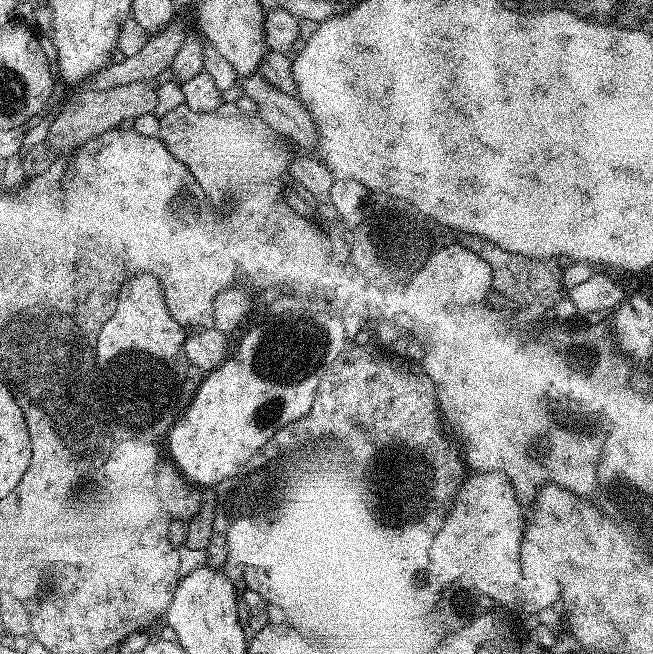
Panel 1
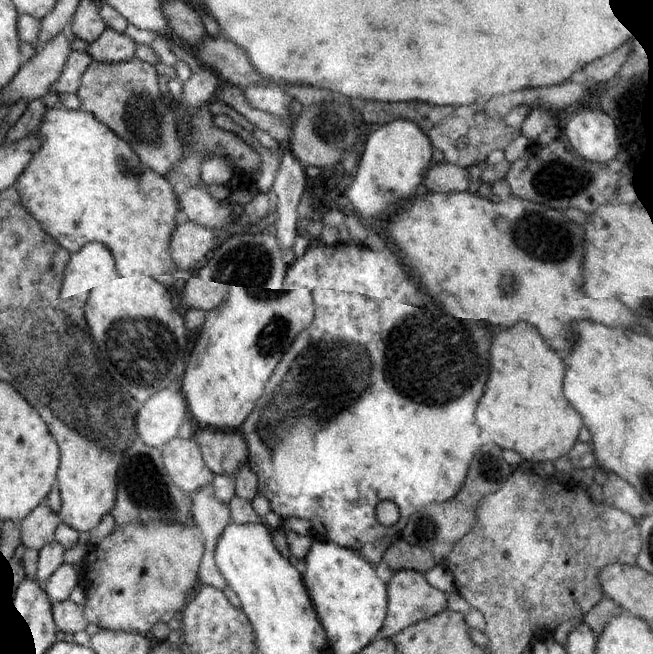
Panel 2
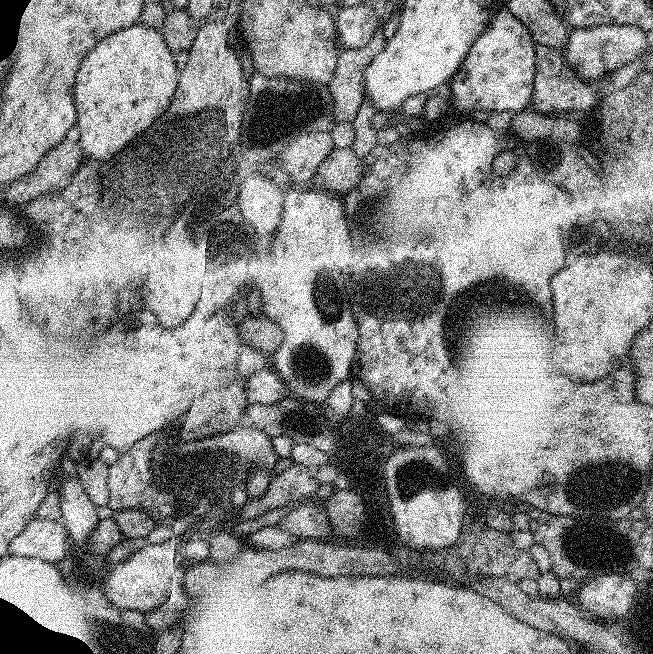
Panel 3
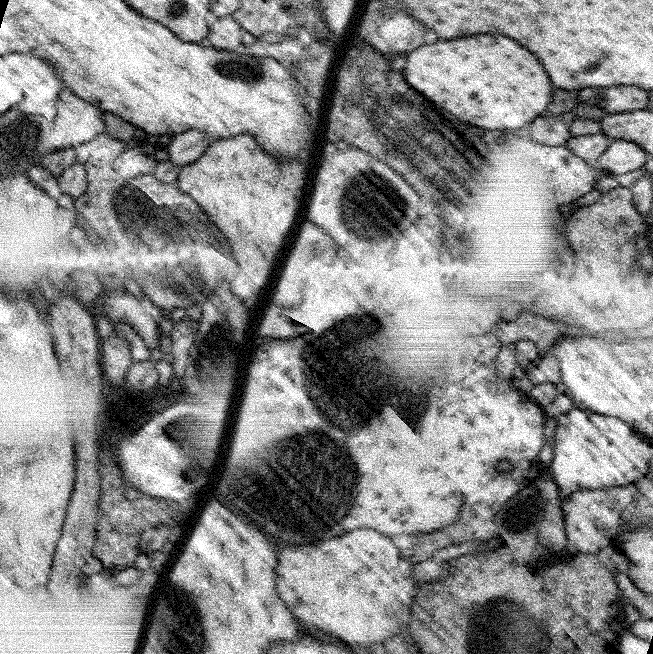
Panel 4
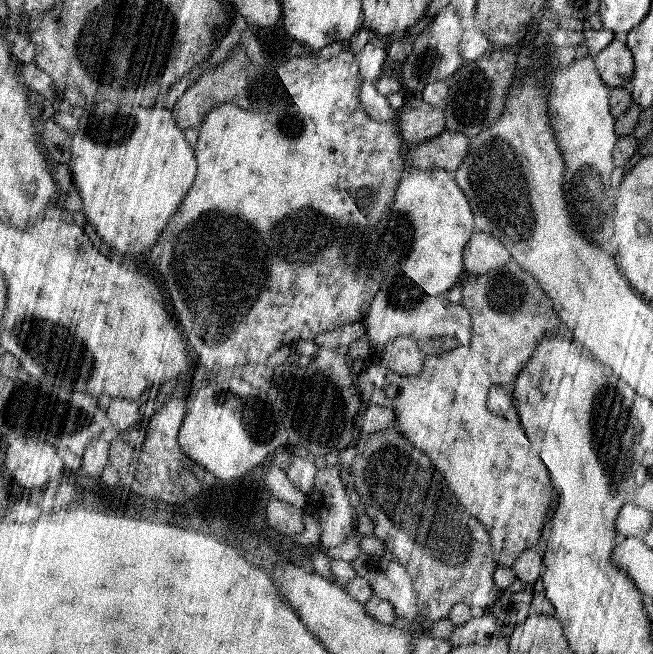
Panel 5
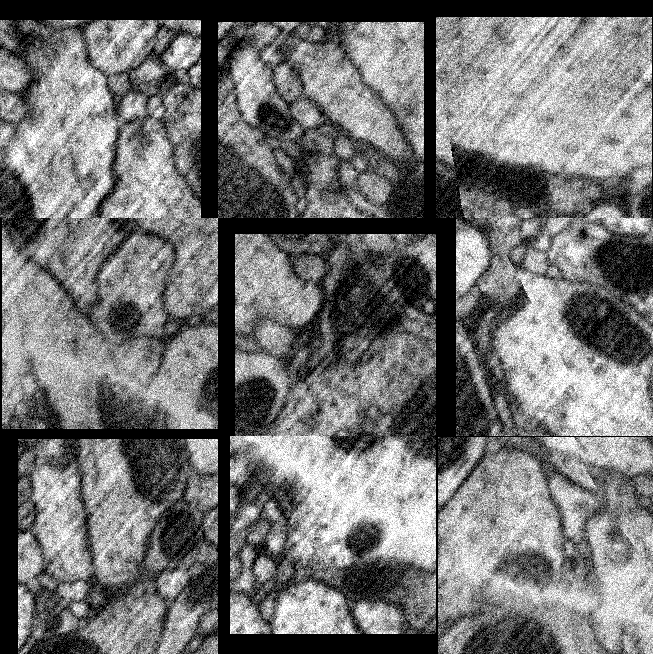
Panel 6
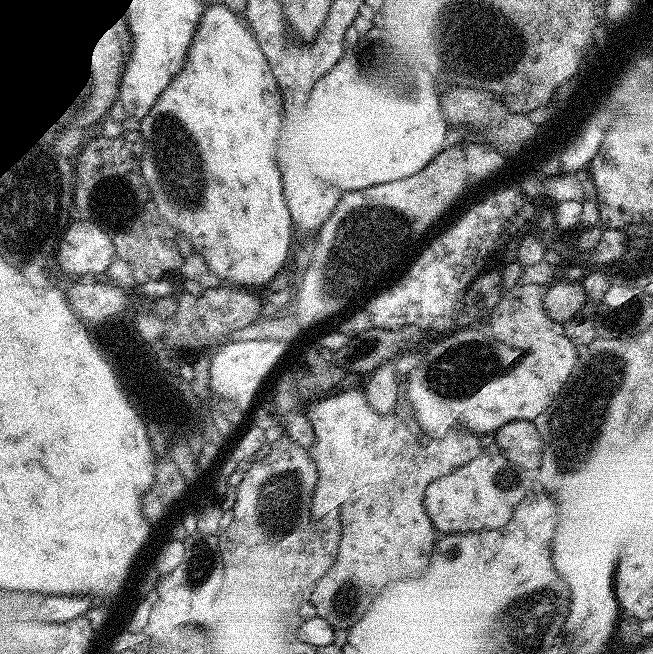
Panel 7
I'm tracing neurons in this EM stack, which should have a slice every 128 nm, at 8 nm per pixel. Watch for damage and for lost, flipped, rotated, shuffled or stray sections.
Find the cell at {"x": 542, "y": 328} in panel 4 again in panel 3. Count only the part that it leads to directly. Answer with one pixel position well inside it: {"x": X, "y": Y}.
{"x": 366, "y": 140}

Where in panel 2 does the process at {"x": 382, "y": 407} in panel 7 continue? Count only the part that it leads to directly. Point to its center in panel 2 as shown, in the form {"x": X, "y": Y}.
{"x": 206, "y": 291}

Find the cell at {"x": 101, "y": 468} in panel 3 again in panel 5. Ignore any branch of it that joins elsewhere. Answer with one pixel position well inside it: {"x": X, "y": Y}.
{"x": 513, "y": 607}

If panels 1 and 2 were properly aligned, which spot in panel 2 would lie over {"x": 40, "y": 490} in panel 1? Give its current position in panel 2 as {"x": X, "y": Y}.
{"x": 81, "y": 479}

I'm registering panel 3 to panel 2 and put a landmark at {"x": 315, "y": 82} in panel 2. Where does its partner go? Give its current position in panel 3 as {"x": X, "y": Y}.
{"x": 329, "y": 572}

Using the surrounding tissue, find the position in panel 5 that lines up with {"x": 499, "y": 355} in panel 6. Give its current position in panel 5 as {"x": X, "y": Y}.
{"x": 168, "y": 334}

